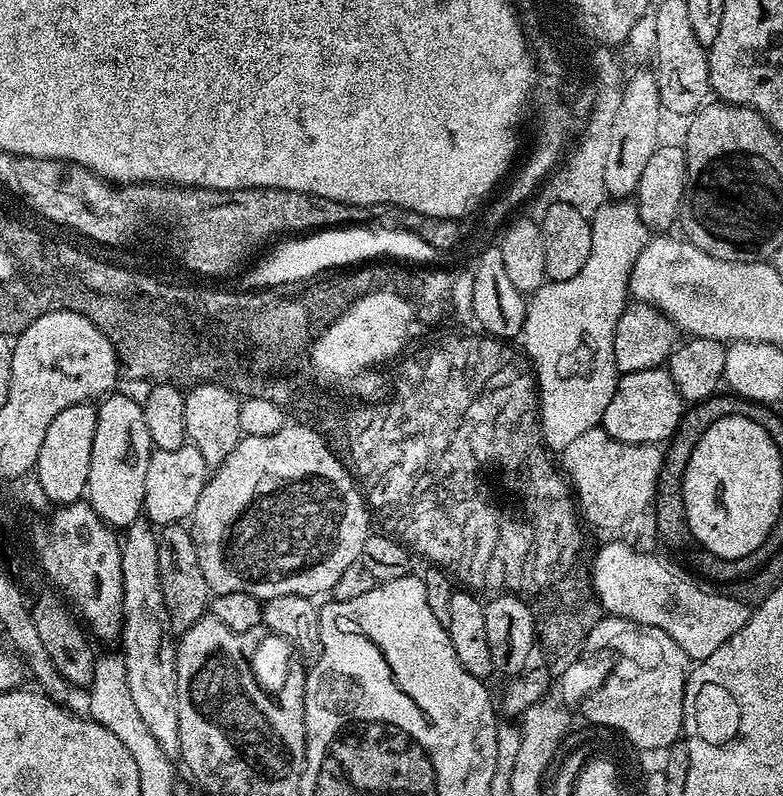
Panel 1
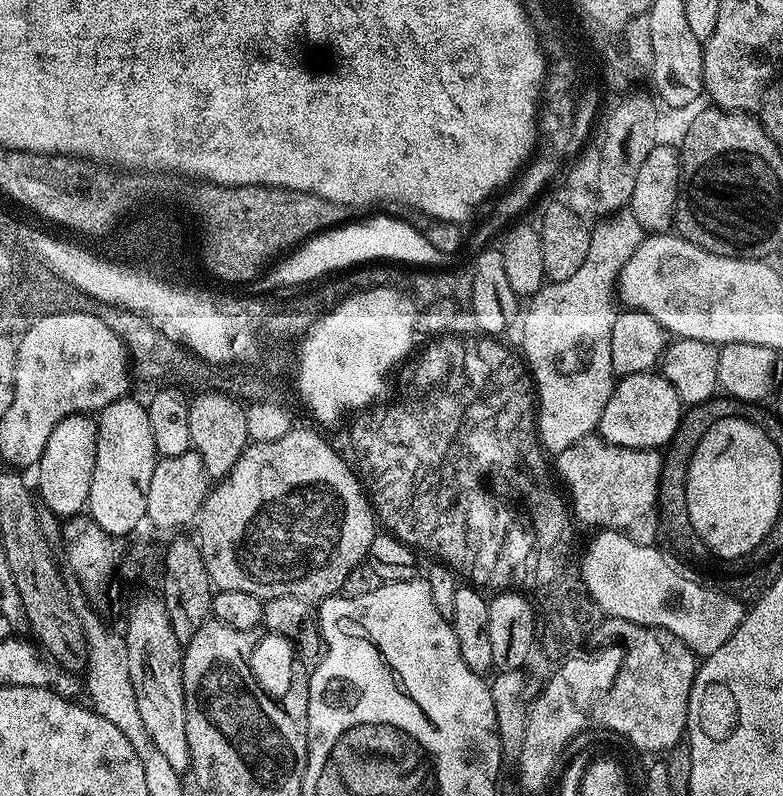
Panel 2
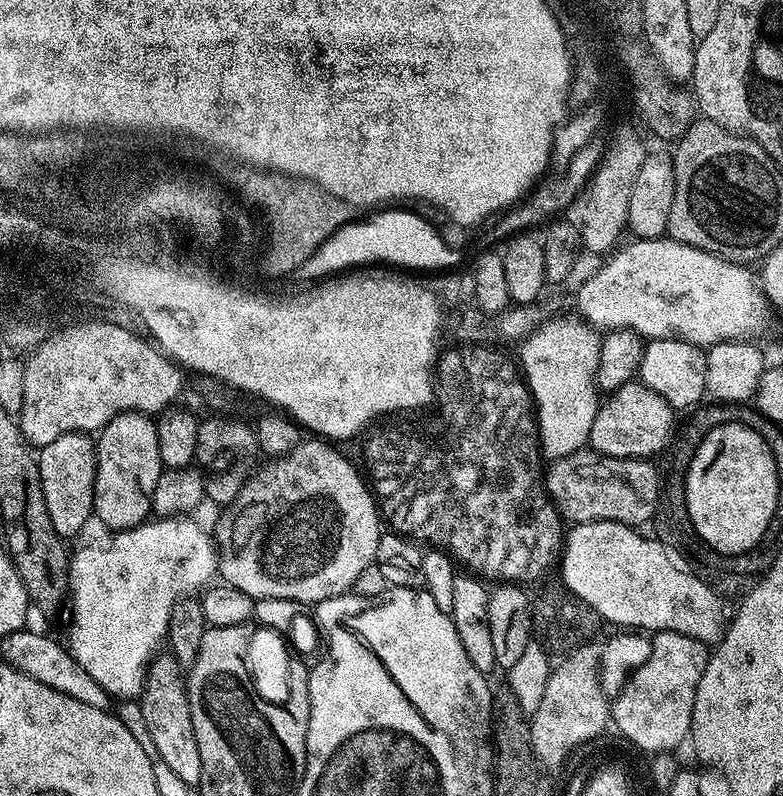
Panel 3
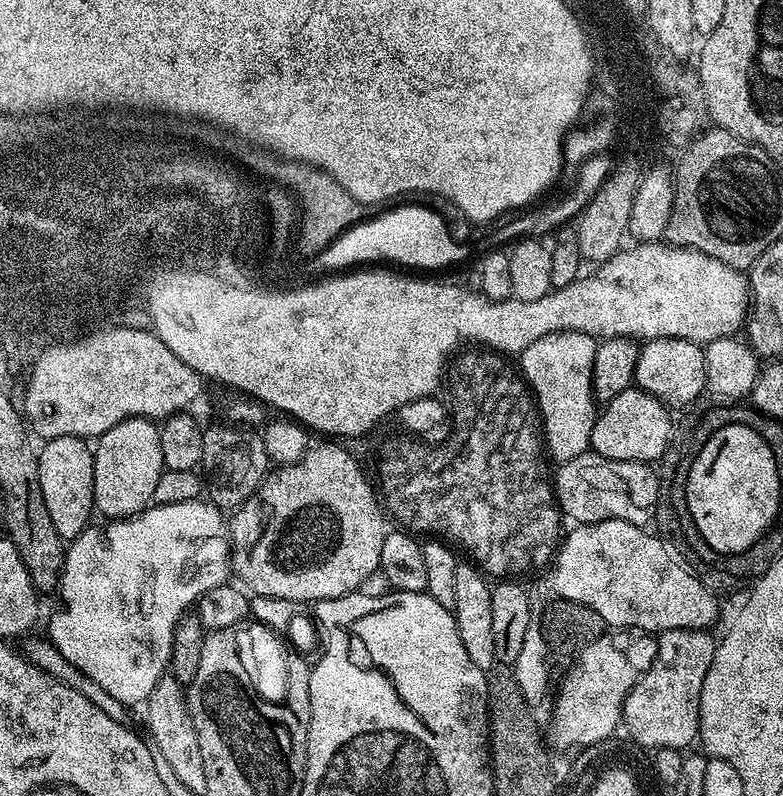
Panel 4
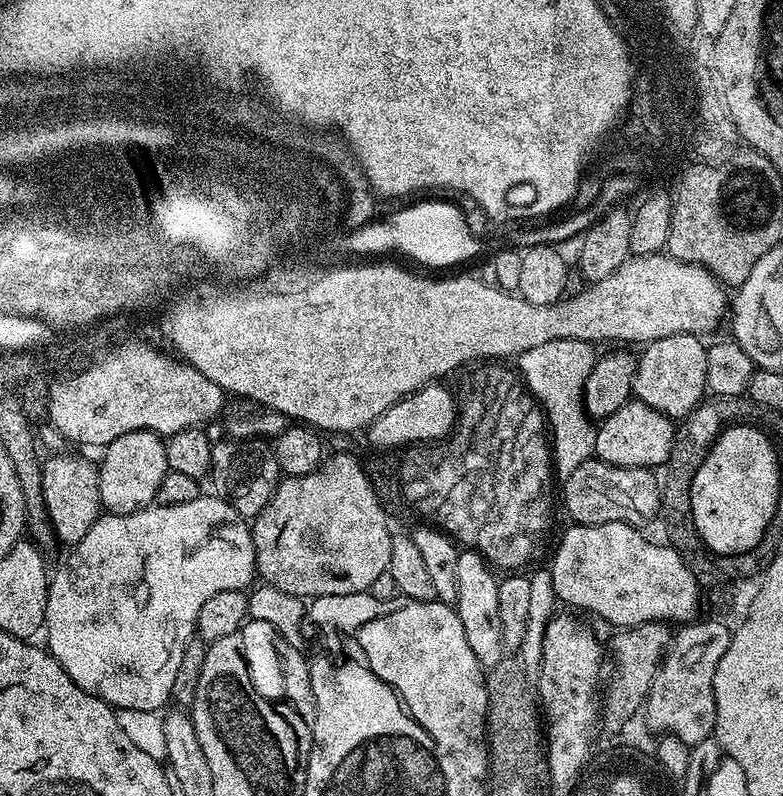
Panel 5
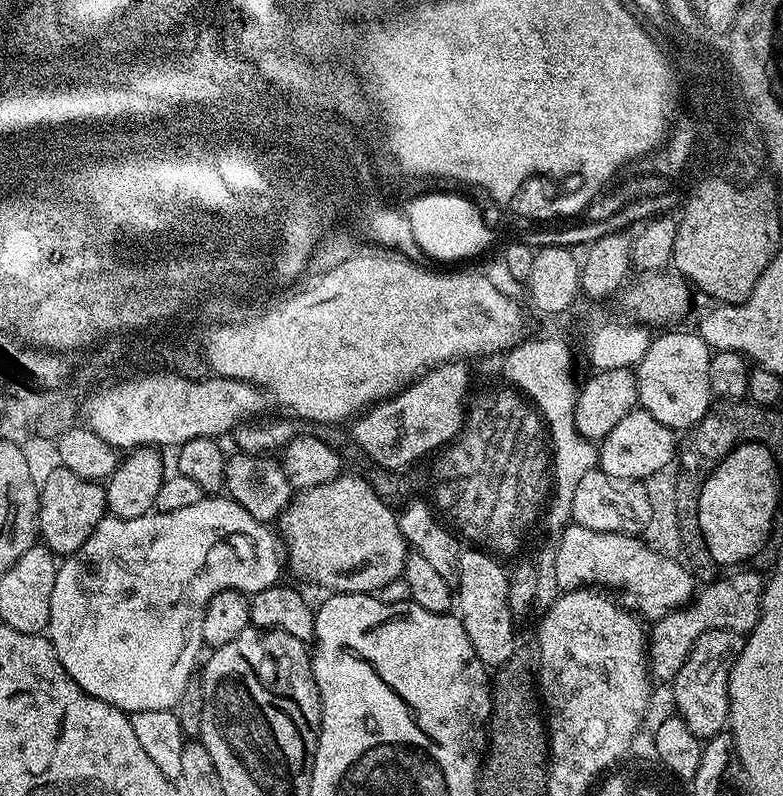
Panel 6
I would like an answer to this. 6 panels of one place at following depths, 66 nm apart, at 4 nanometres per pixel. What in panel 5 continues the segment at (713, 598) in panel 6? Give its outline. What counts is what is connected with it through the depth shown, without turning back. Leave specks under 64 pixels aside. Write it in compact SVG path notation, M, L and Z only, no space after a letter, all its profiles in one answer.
M663 622L638 624L627 630L617 631L615 634L617 636L612 640L612 648L610 644L610 656L611 659L612 656L616 659L616 677L613 678L608 693L606 688L602 696L602 705L608 709L608 716L614 723L625 713L629 713L629 709L643 705L670 643L670 628Z

